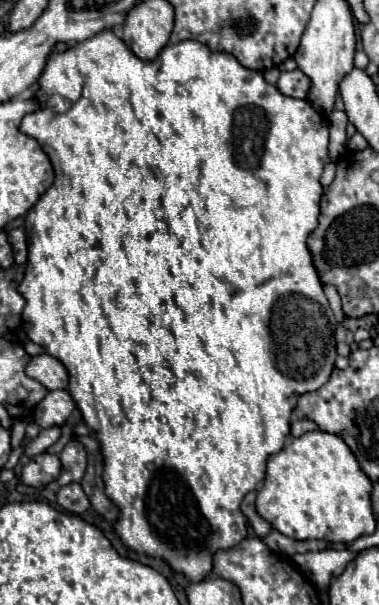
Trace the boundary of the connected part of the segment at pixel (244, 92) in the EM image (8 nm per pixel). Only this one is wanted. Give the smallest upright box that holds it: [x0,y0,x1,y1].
[19,29,337,581]

